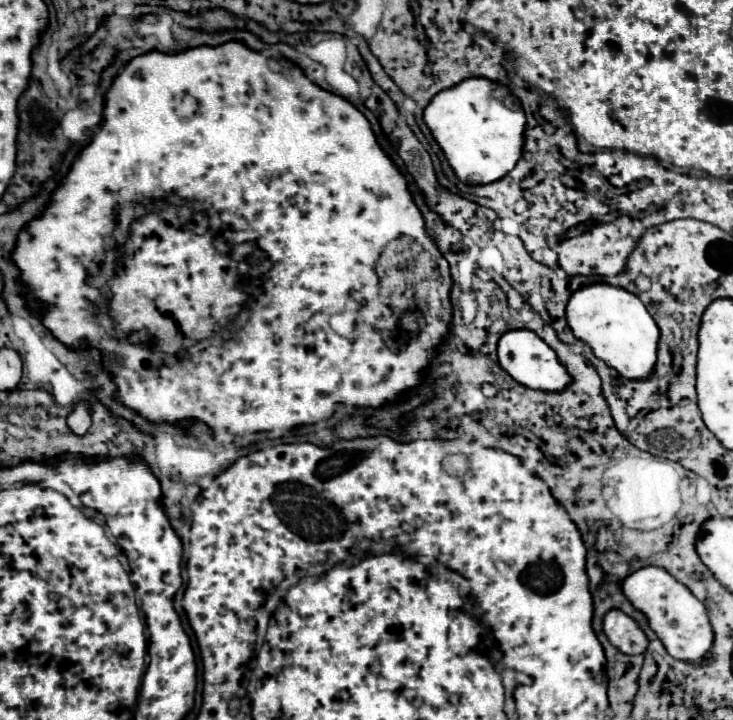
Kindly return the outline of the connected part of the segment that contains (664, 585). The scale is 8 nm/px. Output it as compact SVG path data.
M644 566L630 572L622 580L622 592L630 604L648 618L648 626L656 632L672 658L700 662L708 654L712 646L712 628L704 604L696 600L694 594L664 568Z

